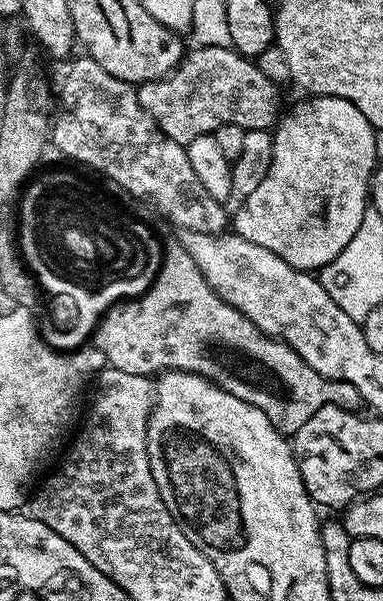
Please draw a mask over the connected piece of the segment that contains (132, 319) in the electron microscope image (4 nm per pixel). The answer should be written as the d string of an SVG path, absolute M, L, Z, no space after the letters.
M178 236L171 237L165 241L165 248L162 250L162 265L159 273L155 277L155 281L139 296L130 299L120 300L112 305L100 317L98 326L93 333L94 348L100 349L105 355L107 365L117 371L129 371L129 375L141 375L142 377L151 377L152 375L162 375L173 369L180 369L186 373L196 373L202 377L210 379L214 385L221 387L225 391L229 391L229 395L237 395L237 399L245 399L245 403L249 403L253 407L257 407L257 411L262 411L265 419L269 419L269 423L273 423L273 427L277 427L277 431L284 435L294 435L301 427L305 427L305 423L309 423L309 419L313 419L313 415L323 405L336 405L342 409L358 410L361 405L361 398L357 387L353 387L353 383L345 383L337 379L329 379L325 375L321 375L317 371L313 371L313 367L309 367L309 363L305 363L305 359L301 359L301 355L297 355L297 351L293 351L276 337L265 335L252 321L247 318L241 311L237 311L237 307L233 307L229 303L225 303L225 299L221 299L211 290L209 283L201 275L201 271L197 267L197 263L193 259L193 255L189 255L189 251L185 251L182 240Z

